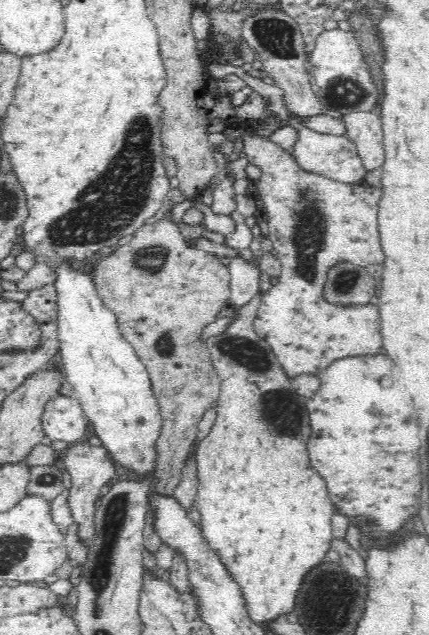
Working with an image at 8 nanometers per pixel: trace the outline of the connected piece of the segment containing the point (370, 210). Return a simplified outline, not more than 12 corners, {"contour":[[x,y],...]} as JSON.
{"contour":[[242,132],[281,263],[255,334],[291,379],[382,353],[374,302],[322,296],[385,261],[380,190]]}

